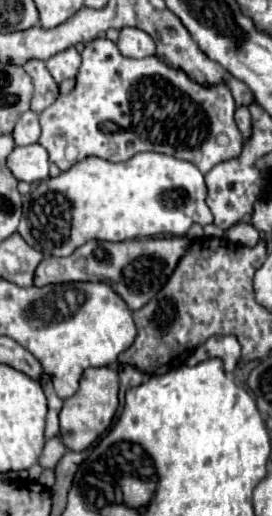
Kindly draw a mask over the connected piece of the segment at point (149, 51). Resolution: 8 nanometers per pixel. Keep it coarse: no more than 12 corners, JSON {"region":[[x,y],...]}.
{"region":[[139,28],[119,32],[119,52],[129,58],[155,54],[153,38]]}

